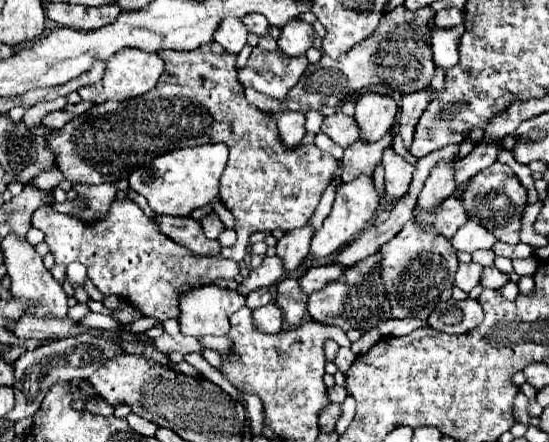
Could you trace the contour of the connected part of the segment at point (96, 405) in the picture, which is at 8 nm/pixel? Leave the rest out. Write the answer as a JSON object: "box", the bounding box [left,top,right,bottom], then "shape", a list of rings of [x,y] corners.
{"box":[85,399,113,415],"shape":[[[89,399],[89,401],[85,401],[85,411],[89,411],[89,413],[93,413],[93,415],[113,415],[113,407],[111,405],[107,405],[107,403],[103,403],[101,399]]]}

